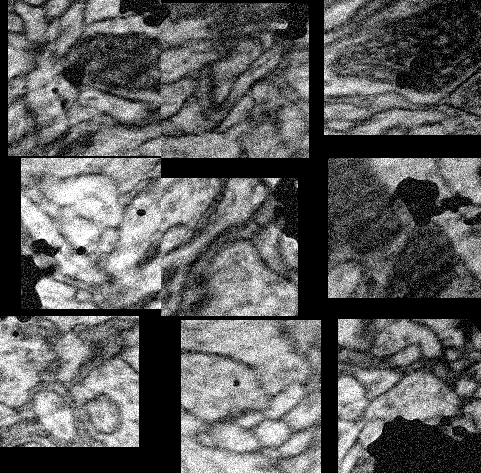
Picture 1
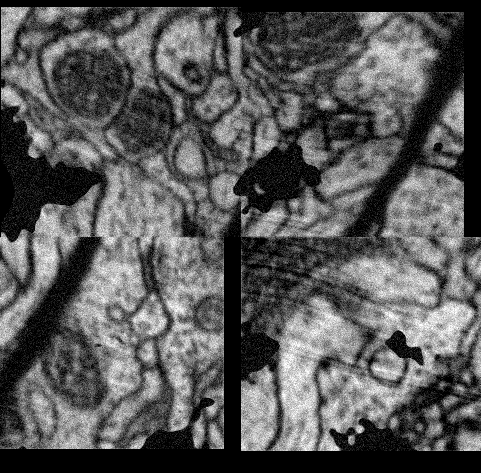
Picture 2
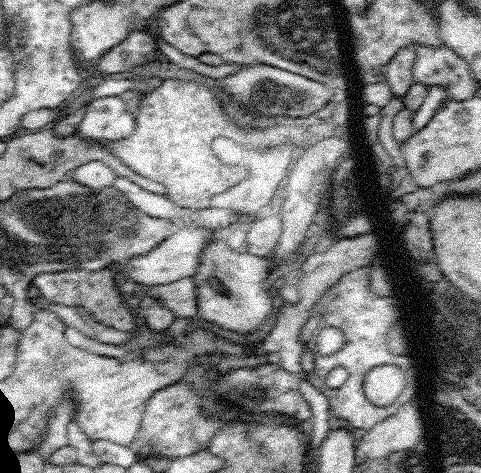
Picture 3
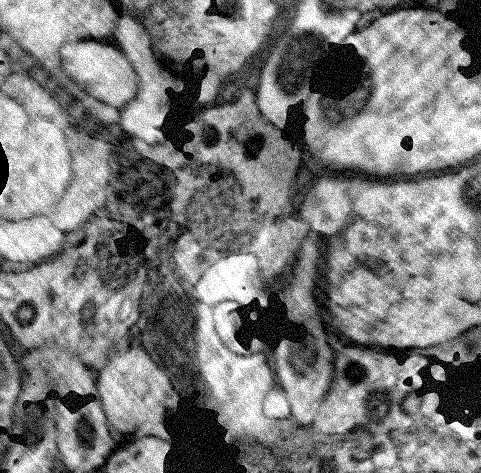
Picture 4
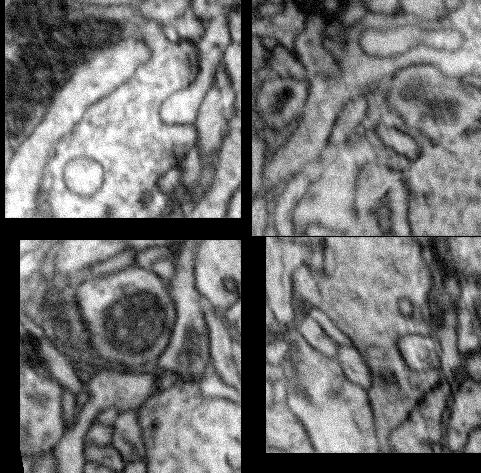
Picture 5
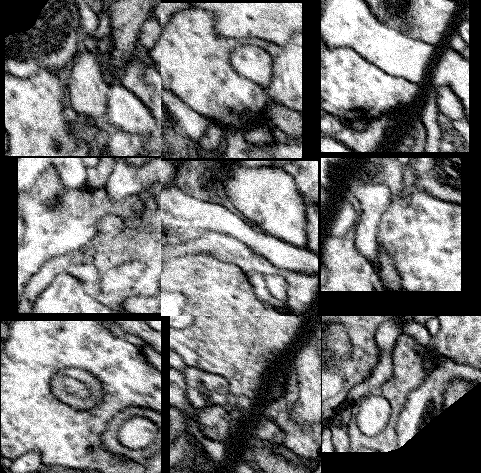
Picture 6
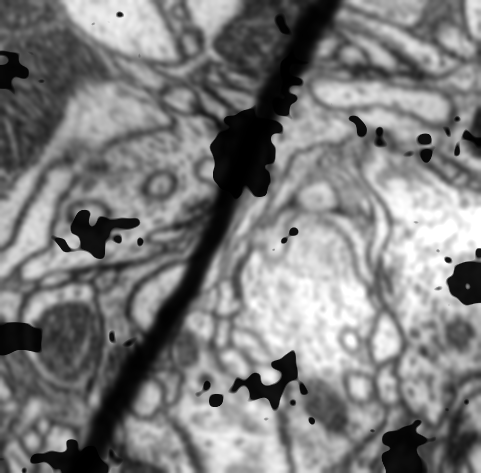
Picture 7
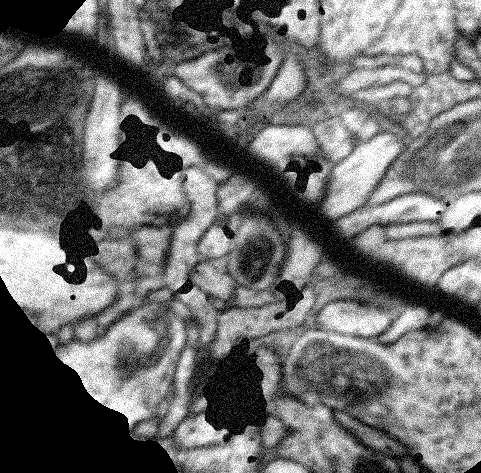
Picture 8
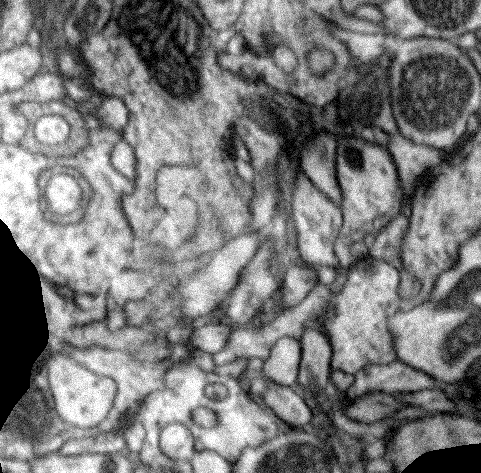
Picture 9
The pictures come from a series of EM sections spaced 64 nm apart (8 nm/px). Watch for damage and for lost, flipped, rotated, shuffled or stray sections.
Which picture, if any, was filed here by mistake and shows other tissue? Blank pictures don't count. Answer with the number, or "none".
4

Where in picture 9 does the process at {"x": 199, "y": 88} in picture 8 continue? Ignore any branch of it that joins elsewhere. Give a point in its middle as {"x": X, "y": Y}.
{"x": 436, "y": 90}

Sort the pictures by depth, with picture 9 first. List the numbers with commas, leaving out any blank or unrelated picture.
9, 6, 2, 7, 5, 8, 3, 1

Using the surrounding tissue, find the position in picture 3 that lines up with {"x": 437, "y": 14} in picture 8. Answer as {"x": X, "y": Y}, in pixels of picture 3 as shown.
{"x": 29, "y": 361}

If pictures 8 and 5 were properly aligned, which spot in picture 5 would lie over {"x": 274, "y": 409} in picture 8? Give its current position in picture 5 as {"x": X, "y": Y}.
{"x": 427, "y": 28}

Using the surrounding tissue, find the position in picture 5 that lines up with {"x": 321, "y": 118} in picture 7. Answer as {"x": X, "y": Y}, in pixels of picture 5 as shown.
{"x": 367, "y": 74}

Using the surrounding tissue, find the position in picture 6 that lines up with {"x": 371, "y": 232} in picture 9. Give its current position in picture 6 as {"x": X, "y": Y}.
{"x": 279, "y": 134}

